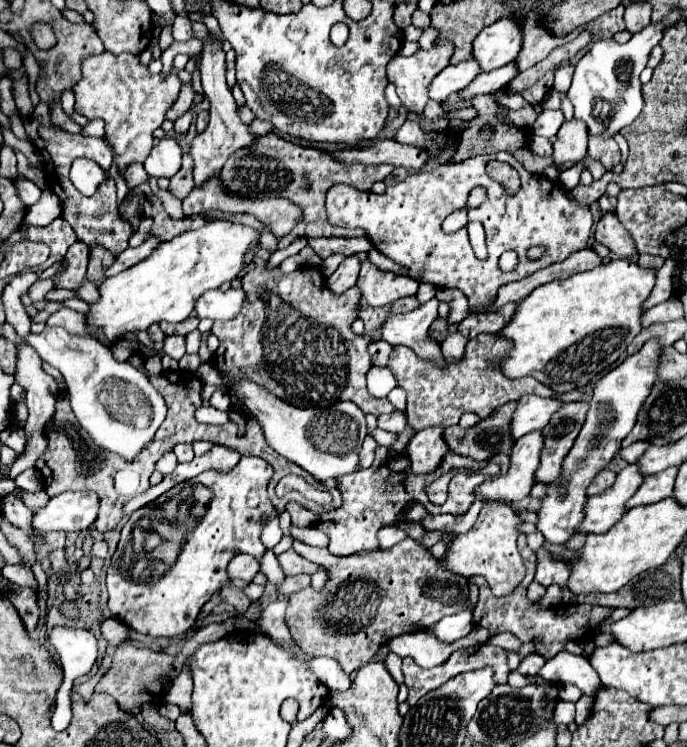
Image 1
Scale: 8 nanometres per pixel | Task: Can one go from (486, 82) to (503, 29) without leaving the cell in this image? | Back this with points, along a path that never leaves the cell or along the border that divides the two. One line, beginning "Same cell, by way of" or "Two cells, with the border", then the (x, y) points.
Two cells, with the border (481, 72), (493, 71), (493, 69), (499, 69), (499, 67), (507, 65), (507, 63), (515, 62)

